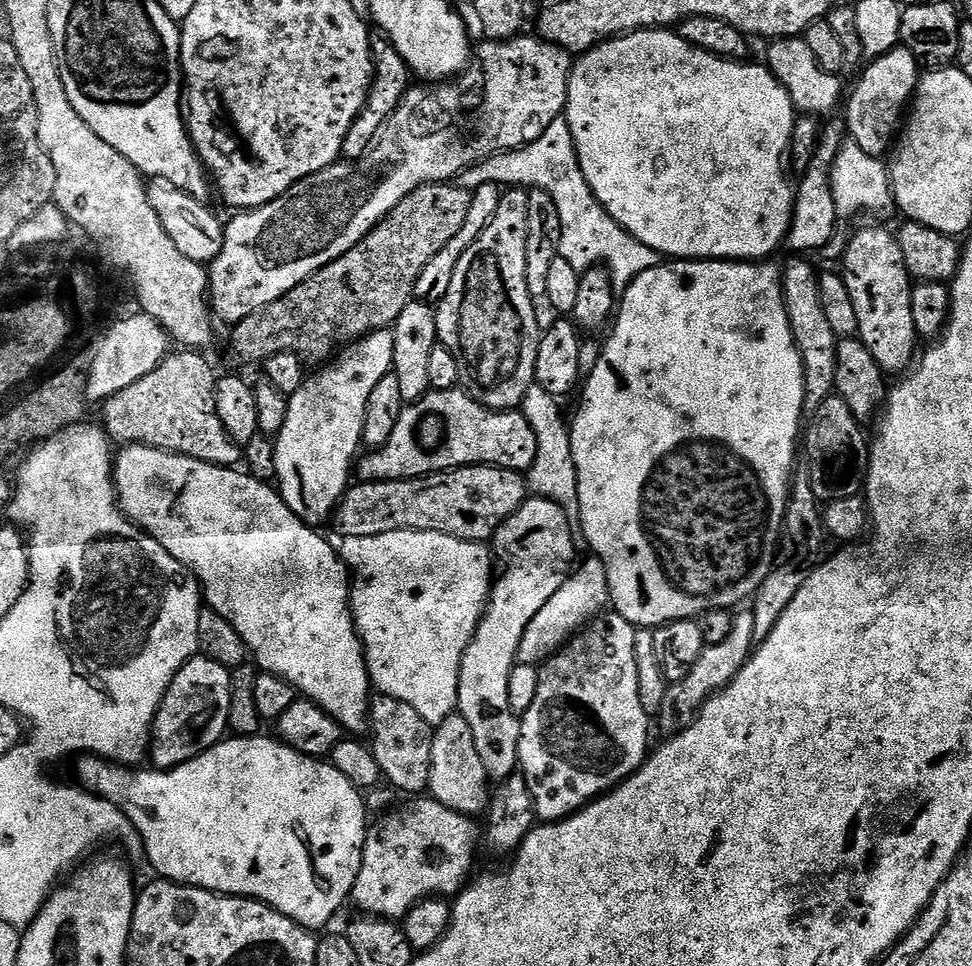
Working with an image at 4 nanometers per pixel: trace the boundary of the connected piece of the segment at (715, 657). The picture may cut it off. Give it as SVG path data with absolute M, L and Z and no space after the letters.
M740 611L735 613L730 634L726 634L722 642L707 645L704 653L698 658L698 662L694 662L691 672L686 674L686 678L669 683L658 717L661 730L668 732L664 734L675 734L691 726L704 703L711 696L723 692L728 687L728 683L743 670L744 663L751 658L754 645L758 640L754 634L754 618L751 611Z

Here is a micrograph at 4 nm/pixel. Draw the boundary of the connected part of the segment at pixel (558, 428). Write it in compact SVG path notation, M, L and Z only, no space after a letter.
M533 384L524 395L520 411L535 432L538 442L536 460L526 472L526 484L529 491L543 499L550 499L570 518L579 515L577 468L572 454L571 431L558 406L559 401L542 388Z

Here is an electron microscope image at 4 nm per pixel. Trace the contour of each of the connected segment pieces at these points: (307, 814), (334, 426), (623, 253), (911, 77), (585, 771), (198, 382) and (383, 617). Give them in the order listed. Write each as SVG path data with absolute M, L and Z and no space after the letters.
M261 734L258 736L238 736L235 738L225 738L220 741L220 743L213 746L213 748L208 748L206 751L201 752L199 756L195 756L190 762L185 764L180 764L176 768L169 768L167 770L151 770L152 772L140 772L144 770L137 770L132 766L125 766L123 764L114 764L110 760L104 759L103 756L94 756L91 754L84 754L75 761L76 764L76 776L78 779L79 787L87 788L89 792L92 792L95 796L100 796L104 800L109 800L114 806L118 806L124 810L124 815L127 816L131 827L136 828L138 835L144 839L144 852L148 855L148 860L157 868L159 875L166 880L173 880L175 884L189 884L192 888L205 888L211 892L220 892L224 896L246 896L250 900L261 900L263 904L268 904L272 908L277 908L277 910L283 914L283 916L288 916L296 924L301 924L303 928L309 930L317 930L316 928L324 928L332 919L336 916L336 911L345 903L349 903L352 887L354 882L358 878L358 870L360 869L360 863L362 862L362 854L364 853L364 838L370 827L369 817L366 815L366 800L362 795L361 789L355 788L350 782L346 782L346 778L342 778L342 774L338 774L338 770L330 762L325 762L323 759L317 758L315 756L303 756L300 752L296 752L292 748L287 748L285 744L281 744L279 739L270 737L267 734Z
M391 330L369 332L367 336L347 345L327 366L319 369L320 376L309 375L304 385L288 402L286 426L275 437L276 479L280 497L294 515L309 526L321 526L333 519L340 499L350 487L348 475L353 475L354 461L362 448L366 402L374 386L392 372L394 334Z
M567 117L555 119L546 133L542 134L542 138L535 142L525 144L512 152L500 152L467 169L461 175L460 182L469 190L475 190L484 184L544 190L556 204L560 216L561 238L558 255L566 258L566 262L581 274L604 262L600 260L606 260L609 280L612 281L615 293L624 293L634 277L661 263L662 258L658 252L634 239L620 224L610 219L605 209L597 202L585 175L582 174Z
M903 46L891 48L889 52L875 57L869 64L872 65L868 69L865 67L859 73L860 81L857 82L856 90L848 102L846 132L851 143L862 146L866 154L884 158L889 155L901 131L906 109L916 95L916 86L920 82L922 68L916 56L910 54L910 50Z
M601 614L591 621L583 630L576 633L556 655L544 661L540 668L540 681L538 682L538 695L534 697L534 706L526 710L520 721L520 741L518 742L519 771L526 778L530 786L530 794L534 794L534 806L536 807L536 819L540 822L555 822L565 820L567 816L573 816L587 804L591 804L598 796L612 791L616 785L634 775L640 769L644 761L650 755L648 748L648 724L650 717L646 710L642 710L642 698L638 698L638 662L636 661L636 634L635 624L626 622L626 618L615 614Z
M176 350L168 355L162 363L146 378L142 378L130 386L126 390L114 394L110 399L103 401L102 408L104 408L104 421L102 427L113 441L116 440L120 446L131 446L134 444L147 444L153 448L162 448L170 452L179 452L182 456L189 456L195 460L204 460L207 464L219 464L221 466L236 466L241 463L242 452L237 445L232 443L232 439L226 434L226 430L222 426L222 422L218 418L218 410L216 409L216 382L218 379L217 373L212 373L212 368L203 360L201 353L196 350Z
M394 530L366 538L343 537L338 555L350 577L352 614L364 643L368 675L377 693L406 702L430 725L442 723L457 711L460 667L476 627L484 619L494 583L494 556L489 545L459 540L441 532Z

